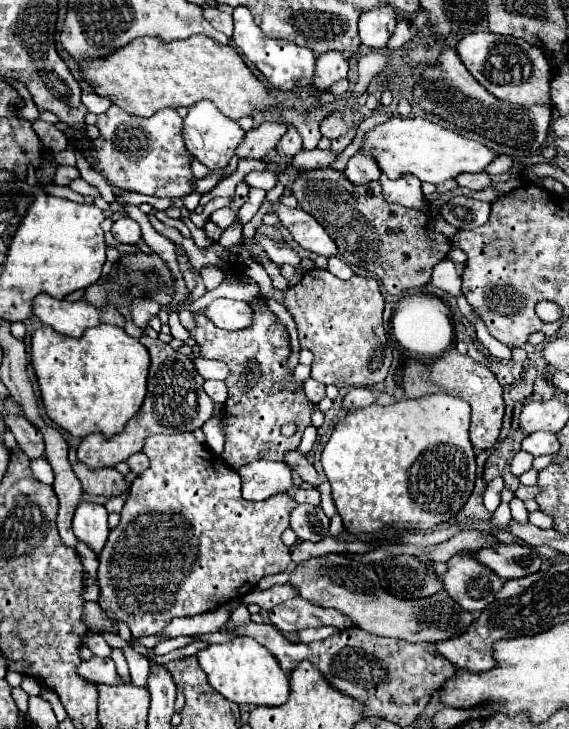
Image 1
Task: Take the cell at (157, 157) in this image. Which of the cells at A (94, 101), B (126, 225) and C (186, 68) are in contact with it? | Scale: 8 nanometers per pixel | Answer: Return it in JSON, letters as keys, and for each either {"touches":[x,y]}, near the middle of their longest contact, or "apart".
{"A":{"touches":[106,109]},"B":"apart","C":{"touches":[138,115]}}

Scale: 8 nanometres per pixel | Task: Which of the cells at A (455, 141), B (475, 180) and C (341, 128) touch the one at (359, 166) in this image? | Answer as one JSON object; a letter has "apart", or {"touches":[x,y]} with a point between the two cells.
{"A":{"touches":[373,159]},"B":"apart","C":"apart"}

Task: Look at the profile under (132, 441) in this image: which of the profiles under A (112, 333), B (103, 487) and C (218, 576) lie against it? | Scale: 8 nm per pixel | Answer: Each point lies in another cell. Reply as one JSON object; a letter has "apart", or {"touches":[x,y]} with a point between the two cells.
{"A":{"touches":[141,404]},"B":{"touches":[94,469]},"C":{"touches":[166,434]}}

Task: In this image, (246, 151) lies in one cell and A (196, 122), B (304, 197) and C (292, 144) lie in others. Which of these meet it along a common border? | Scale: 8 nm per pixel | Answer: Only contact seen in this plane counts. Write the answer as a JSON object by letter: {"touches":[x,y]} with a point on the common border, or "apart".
{"A":{"touches":[239,142]},"B":"apart","C":{"touches":[281,136]}}

